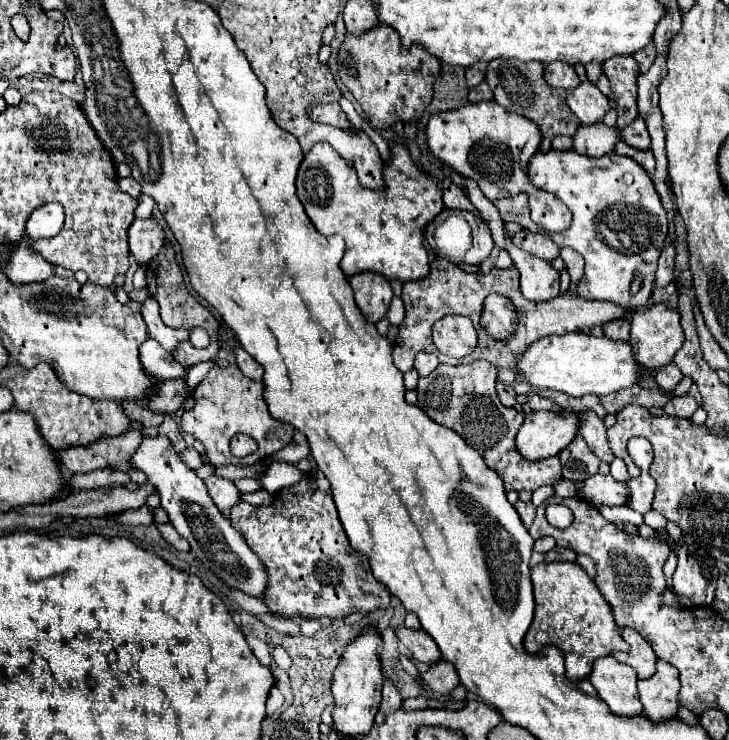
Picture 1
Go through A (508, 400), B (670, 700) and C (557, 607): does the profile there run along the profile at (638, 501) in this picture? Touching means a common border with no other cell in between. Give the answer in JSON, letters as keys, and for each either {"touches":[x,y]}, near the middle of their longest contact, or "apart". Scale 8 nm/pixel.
{"A":"apart","B":"apart","C":"apart"}

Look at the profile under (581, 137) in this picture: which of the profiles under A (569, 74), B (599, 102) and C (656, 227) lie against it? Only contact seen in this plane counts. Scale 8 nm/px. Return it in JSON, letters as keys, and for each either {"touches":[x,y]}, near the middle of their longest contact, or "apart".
{"A":"apart","B":{"touches":[590,124]},"C":{"touches":[591,156]}}

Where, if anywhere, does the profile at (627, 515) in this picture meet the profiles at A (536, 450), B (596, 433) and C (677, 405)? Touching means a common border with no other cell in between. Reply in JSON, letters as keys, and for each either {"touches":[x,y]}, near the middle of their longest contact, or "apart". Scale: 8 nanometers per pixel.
{"A":"apart","B":"apart","C":"apart"}

